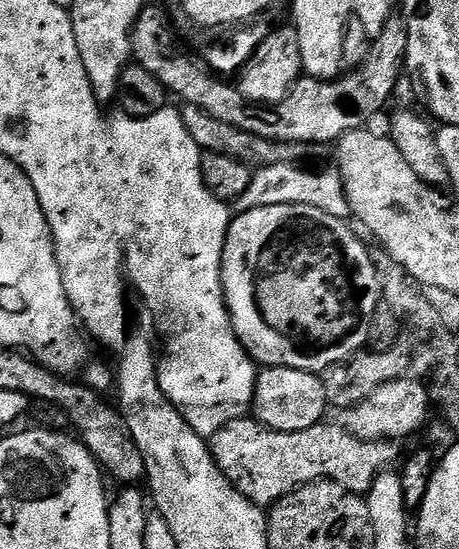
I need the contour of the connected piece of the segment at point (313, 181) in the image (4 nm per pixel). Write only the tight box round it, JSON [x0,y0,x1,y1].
[232,163,351,219]

